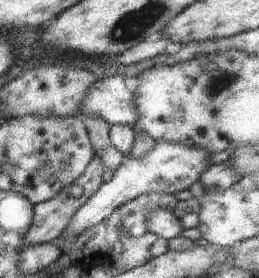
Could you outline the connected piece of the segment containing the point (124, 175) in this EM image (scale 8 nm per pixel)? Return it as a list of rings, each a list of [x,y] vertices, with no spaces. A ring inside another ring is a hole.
[[[158,142],[154,144],[154,149],[150,153],[141,158],[125,156],[125,160],[114,172],[111,180],[103,182],[99,190],[84,205],[81,205],[81,208],[75,211],[66,229],[57,240],[53,241],[53,244],[59,246],[63,237],[77,238],[81,232],[105,220],[114,210],[142,194],[151,191],[177,194],[177,192],[187,190],[191,184],[199,180],[201,173],[211,166],[208,164],[209,155],[212,154],[199,147]]]

